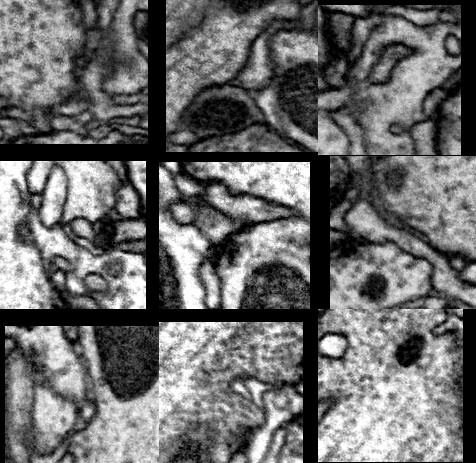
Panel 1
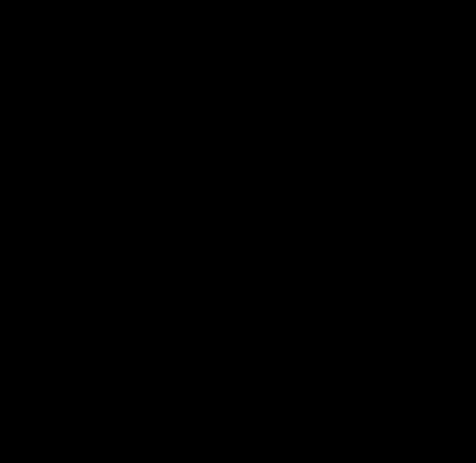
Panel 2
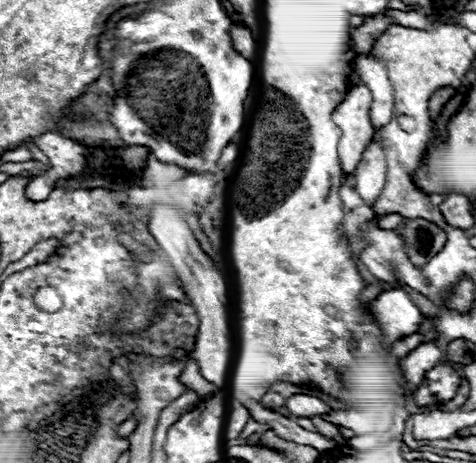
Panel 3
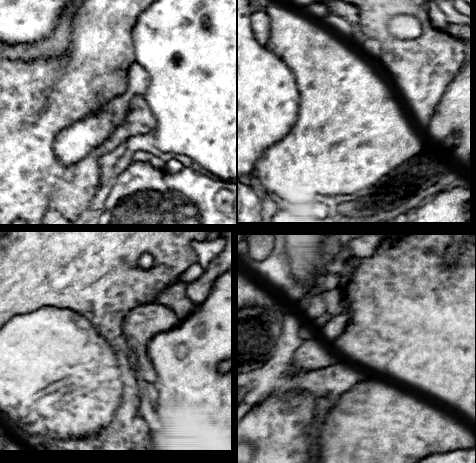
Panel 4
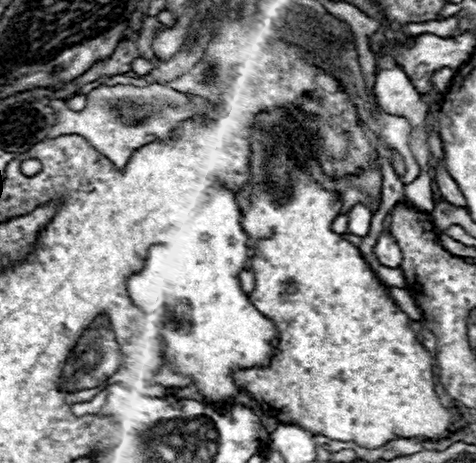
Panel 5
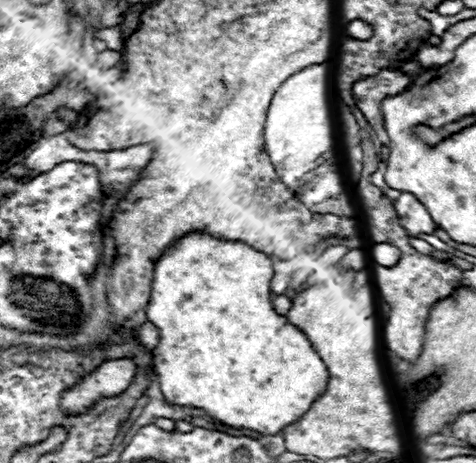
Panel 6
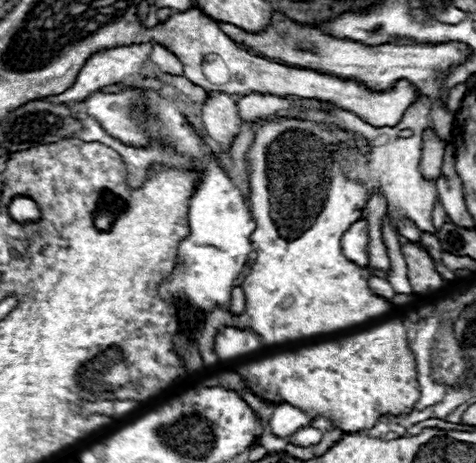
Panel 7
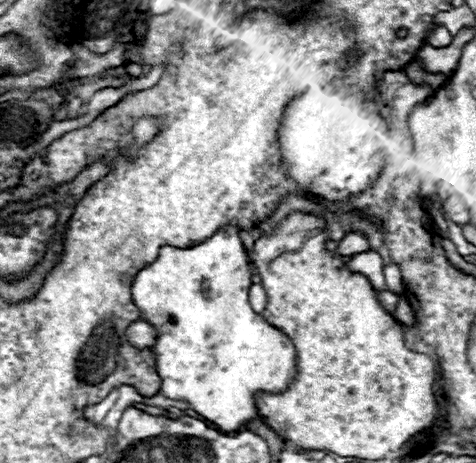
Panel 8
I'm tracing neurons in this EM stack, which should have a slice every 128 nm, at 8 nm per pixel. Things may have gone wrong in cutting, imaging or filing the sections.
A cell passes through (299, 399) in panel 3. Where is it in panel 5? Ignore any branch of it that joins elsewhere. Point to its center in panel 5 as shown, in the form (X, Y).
(298, 445)

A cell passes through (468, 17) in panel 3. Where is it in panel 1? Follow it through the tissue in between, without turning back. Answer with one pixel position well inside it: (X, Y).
(361, 27)

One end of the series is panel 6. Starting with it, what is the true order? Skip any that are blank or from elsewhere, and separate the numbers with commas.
6, 4, 8, 5, 7, 1, 3

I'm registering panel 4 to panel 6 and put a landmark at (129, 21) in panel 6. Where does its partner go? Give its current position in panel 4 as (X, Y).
(340, 278)

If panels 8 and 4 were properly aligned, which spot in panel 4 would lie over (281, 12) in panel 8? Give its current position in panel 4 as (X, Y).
(32, 247)

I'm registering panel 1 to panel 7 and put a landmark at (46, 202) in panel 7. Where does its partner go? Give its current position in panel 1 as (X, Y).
(354, 341)

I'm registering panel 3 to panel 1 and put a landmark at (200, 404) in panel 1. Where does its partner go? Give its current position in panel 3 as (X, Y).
(76, 390)

